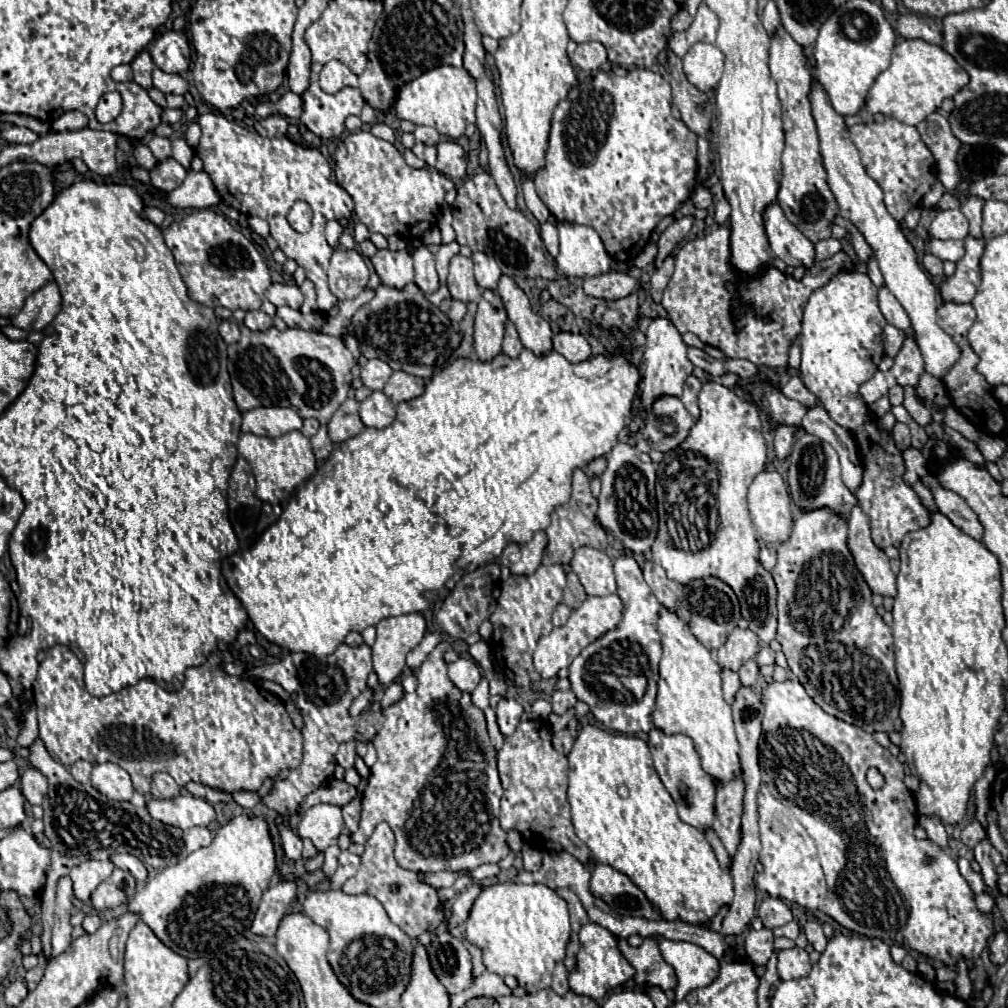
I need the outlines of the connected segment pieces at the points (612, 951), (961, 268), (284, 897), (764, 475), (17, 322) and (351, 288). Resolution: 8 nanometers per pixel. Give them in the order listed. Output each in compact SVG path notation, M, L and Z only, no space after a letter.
M586 923L586 935L582 939L580 935L580 951L578 951L578 969L576 973L568 975L570 989L578 995L586 995L592 999L602 999L608 991L616 989L618 985L624 985L628 979L634 977L634 967L624 959L622 951L618 949L618 937L612 935L608 929L596 925L596 923Z
M966 237L966 255L956 263L956 273L946 279L940 287L944 301L956 303L970 303L980 287L982 273L980 273L980 257L984 253L984 241Z
M282 879L274 887L266 889L260 901L260 907L256 911L252 933L274 937L278 931L278 923L288 913L288 907L296 899L296 881L294 879Z
M762 471L748 487L750 519L768 543L782 543L792 533L790 493L780 473Z
M54 281L46 283L42 289L26 299L22 311L12 317L12 325L24 331L42 331L60 311L60 291Z
M334 251L328 269L330 291L338 297L338 301L358 297L368 285L368 267L364 259L356 251Z

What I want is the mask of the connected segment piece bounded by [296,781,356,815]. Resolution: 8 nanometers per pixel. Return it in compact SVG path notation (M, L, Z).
M330 781L326 785L322 785L320 789L316 789L314 793L310 793L298 807L298 815L302 815L304 811L308 811L312 805L318 805L318 803L330 803L330 805L346 805L350 803L352 799L356 797L356 789L350 787L348 783L344 781Z

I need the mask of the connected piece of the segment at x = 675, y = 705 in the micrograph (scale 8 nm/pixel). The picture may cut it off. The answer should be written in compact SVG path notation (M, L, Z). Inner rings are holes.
M662 607L660 619L658 619L658 631L662 637L662 661L660 661L660 679L658 679L658 697L654 707L654 727L660 729L666 735L688 735L694 741L694 747L702 759L702 769L718 783L728 783L730 779L736 779L740 773L740 759L738 759L738 741L734 735L734 723L732 723L732 711L730 705L722 697L722 669L718 661L712 659L712 653L692 635L686 621L682 621L676 613Z

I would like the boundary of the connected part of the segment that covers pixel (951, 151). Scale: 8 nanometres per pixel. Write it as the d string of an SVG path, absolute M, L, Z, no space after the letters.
M936 111L924 119L922 123L918 123L916 129L936 159L938 181L944 185L946 191L956 191L958 183L960 183L956 155L958 155L958 149L962 143L950 131L948 117Z

